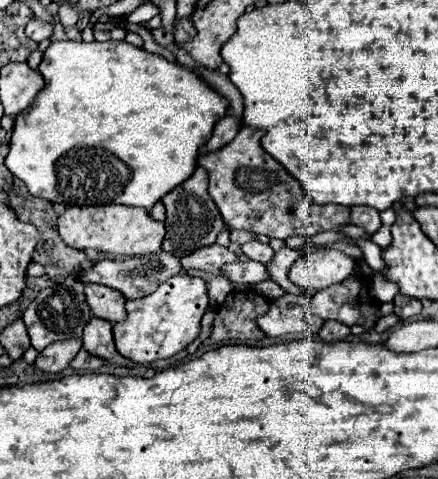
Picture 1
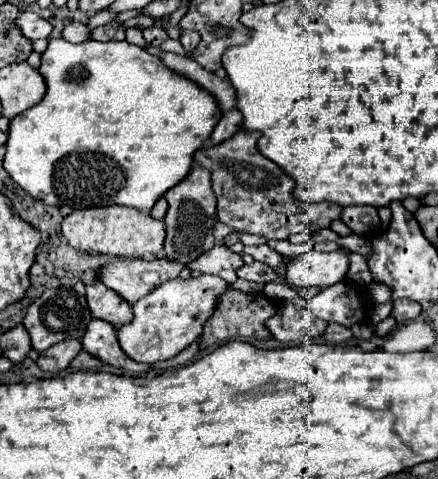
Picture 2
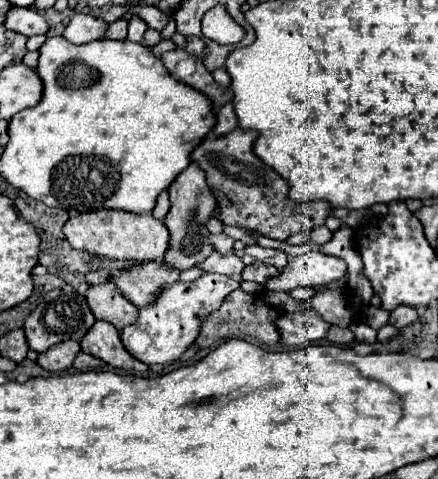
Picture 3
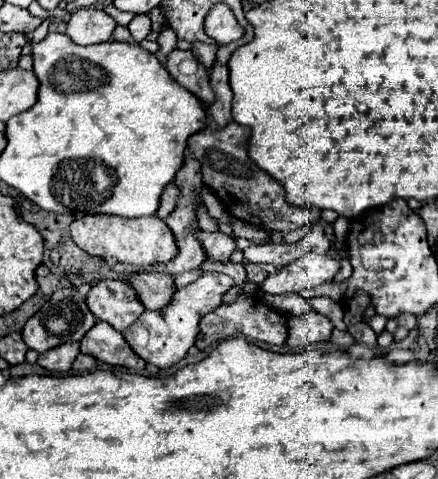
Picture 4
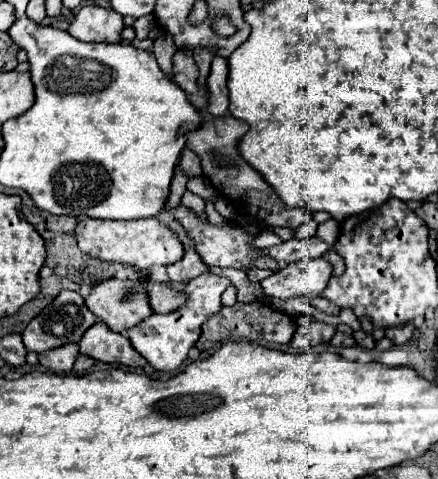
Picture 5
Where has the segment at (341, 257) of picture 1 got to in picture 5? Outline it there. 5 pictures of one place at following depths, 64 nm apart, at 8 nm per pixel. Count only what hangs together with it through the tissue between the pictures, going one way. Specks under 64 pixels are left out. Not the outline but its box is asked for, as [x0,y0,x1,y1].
[260,258,332,298]

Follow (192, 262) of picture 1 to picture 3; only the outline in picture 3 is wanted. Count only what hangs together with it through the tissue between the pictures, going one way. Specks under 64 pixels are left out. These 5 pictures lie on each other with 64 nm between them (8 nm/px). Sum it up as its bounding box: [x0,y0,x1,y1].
[198,252,244,282]

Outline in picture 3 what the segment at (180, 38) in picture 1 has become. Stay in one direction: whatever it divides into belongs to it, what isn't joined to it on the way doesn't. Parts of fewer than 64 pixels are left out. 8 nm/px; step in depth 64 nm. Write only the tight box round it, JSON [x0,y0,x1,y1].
[186,38,206,60]

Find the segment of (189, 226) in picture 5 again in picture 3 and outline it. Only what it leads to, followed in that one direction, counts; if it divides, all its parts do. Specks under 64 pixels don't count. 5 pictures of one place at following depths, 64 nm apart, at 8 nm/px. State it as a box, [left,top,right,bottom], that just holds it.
[208,234,234,254]

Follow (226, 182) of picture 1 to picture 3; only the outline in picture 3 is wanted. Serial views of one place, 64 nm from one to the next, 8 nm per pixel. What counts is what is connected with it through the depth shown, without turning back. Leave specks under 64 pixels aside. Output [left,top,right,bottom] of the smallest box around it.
[190,128,332,240]

